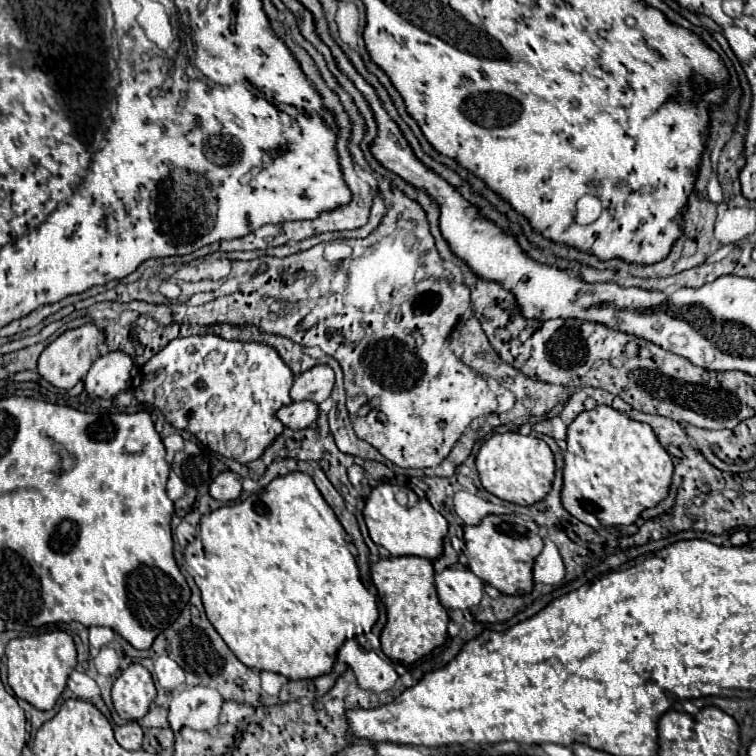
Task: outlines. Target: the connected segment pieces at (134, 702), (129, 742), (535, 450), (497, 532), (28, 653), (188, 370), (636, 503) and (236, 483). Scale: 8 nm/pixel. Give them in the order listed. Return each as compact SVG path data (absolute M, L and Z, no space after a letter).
M131 664L113 684L113 704L123 720L139 720L147 714L157 690L151 672L141 664Z
M127 722L125 726L115 728L115 738L125 750L139 750L143 740L143 730L137 722Z
M507 432L493 434L483 442L477 454L477 470L481 484L493 496L519 506L531 506L549 494L555 478L555 460L551 448L539 436Z
M489 514L475 526L465 526L465 556L469 568L487 584L495 586L503 594L527 594L533 590L533 562L543 550L543 538L539 536L539 526L515 514Z
M45 632L37 636L27 636L27 638L15 638L7 644L5 648L7 654L7 664L9 664L9 676L7 682L13 688L17 698L27 700L39 710L51 710L61 696L61 692L67 686L67 676L71 670L77 666L77 650L73 638L63 632Z
M217 334L171 340L133 378L135 398L139 402L157 406L163 412L165 420L171 422L175 428L187 430L203 446L211 448L213 452L225 458L233 458L241 464L249 464L261 458L261 454L283 434L285 426L277 418L277 410L293 402L289 396L291 386L293 386L293 372L281 360L281 356L273 346L261 342L225 340Z
M597 406L593 410L585 410L575 418L575 422L567 430L567 450L563 456L565 468L561 502L573 518L593 528L599 528L601 524L605 526L633 524L643 510L655 508L669 494L673 462L667 450L659 444L653 428L649 424L635 422L633 418L611 406Z
M225 470L221 472L209 486L209 494L215 498L215 500L221 500L221 502L231 502L231 500L237 500L241 496L241 476L231 472L231 470Z

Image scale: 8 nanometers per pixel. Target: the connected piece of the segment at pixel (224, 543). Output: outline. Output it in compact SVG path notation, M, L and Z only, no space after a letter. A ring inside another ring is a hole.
M291 472L291 474L285 474L285 476L273 478L259 494L251 494L237 504L221 506L221 508L213 510L211 514L203 516L199 523L199 532L201 532L201 535L185 549L184 566L199 587L204 610L207 612L207 618L211 620L213 628L219 632L219 636L225 640L225 644L231 648L231 652L245 666L249 666L253 670L277 672L277 674L283 674L289 680L307 680L307 678L317 678L317 676L329 674L333 664L335 664L339 646L346 640L354 639L363 633L369 633L377 622L377 618L379 618L375 596L359 580L359 568L357 568L355 556L347 548L345 530L343 530L339 518L335 516L335 512L331 510L331 506L321 496L319 488L315 486L315 482L309 474Z

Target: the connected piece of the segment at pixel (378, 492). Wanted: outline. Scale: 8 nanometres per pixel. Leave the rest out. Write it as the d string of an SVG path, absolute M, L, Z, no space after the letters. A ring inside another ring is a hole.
M379 484L371 490L363 508L365 524L371 540L383 546L391 556L421 556L435 560L443 554L443 540L447 536L447 520L429 504L419 498L411 488L397 484Z

